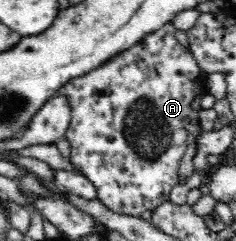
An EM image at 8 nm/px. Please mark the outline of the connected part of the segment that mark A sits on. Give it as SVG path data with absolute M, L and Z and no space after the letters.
M168 24L136 45L120 52L87 75L72 79L60 93L70 100L72 119L64 139L70 145L69 161L77 173L87 177L97 189L97 199L108 210L137 217L168 201L172 187L179 183L180 162L191 141L203 133L198 113L204 90L205 73L198 67L189 48L183 47L174 35L177 29Z

